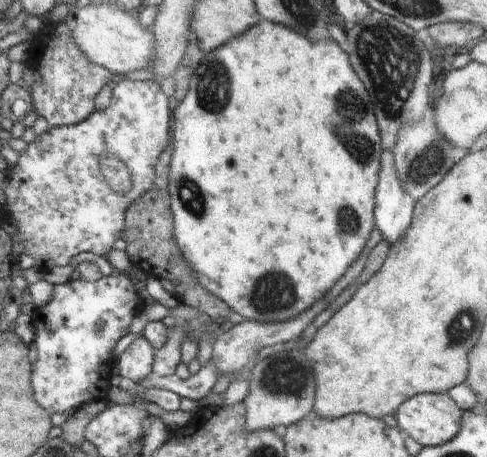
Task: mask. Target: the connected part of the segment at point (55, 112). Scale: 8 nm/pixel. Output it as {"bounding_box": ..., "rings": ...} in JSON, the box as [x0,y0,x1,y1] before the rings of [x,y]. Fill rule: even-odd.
{"bounding_box":[25,22,117,127],"rings":[[[46,22],[28,48],[25,64],[33,69],[34,81],[29,87],[38,116],[43,116],[49,127],[64,127],[85,120],[95,111],[95,97],[105,84],[112,84],[117,77],[106,68],[93,64],[78,49],[71,36],[68,23]]]}

